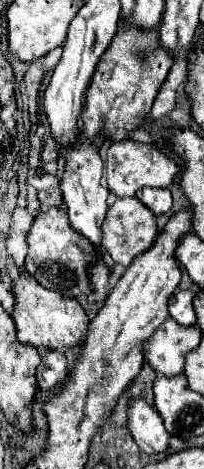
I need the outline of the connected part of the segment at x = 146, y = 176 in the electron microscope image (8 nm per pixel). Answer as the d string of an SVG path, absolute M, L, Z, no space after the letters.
M138 141L112 143L106 151L104 171L108 177L108 189L118 197L134 197L142 187L170 187L170 183L180 175L182 167L176 159L170 159L156 145L144 145Z

